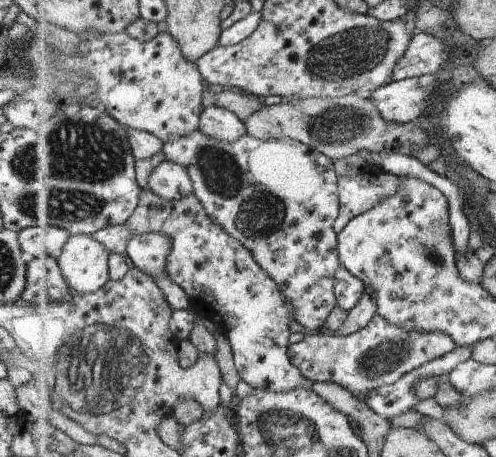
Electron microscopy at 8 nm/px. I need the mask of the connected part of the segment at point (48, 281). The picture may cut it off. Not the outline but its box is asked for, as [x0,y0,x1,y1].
[19,258,71,304]

